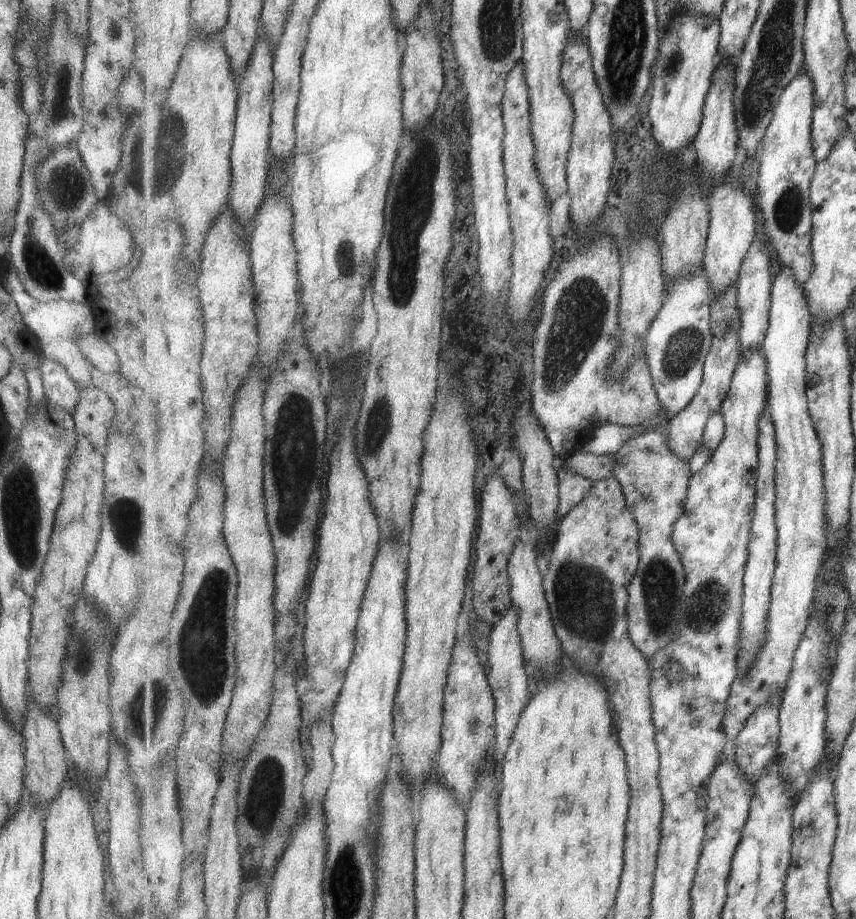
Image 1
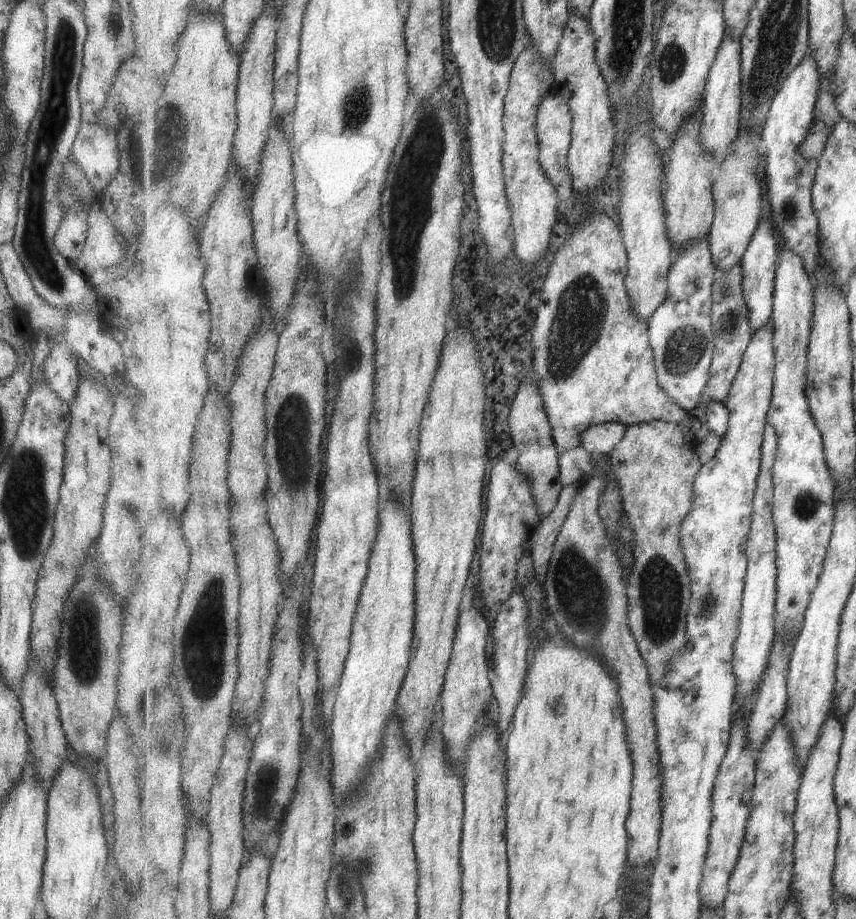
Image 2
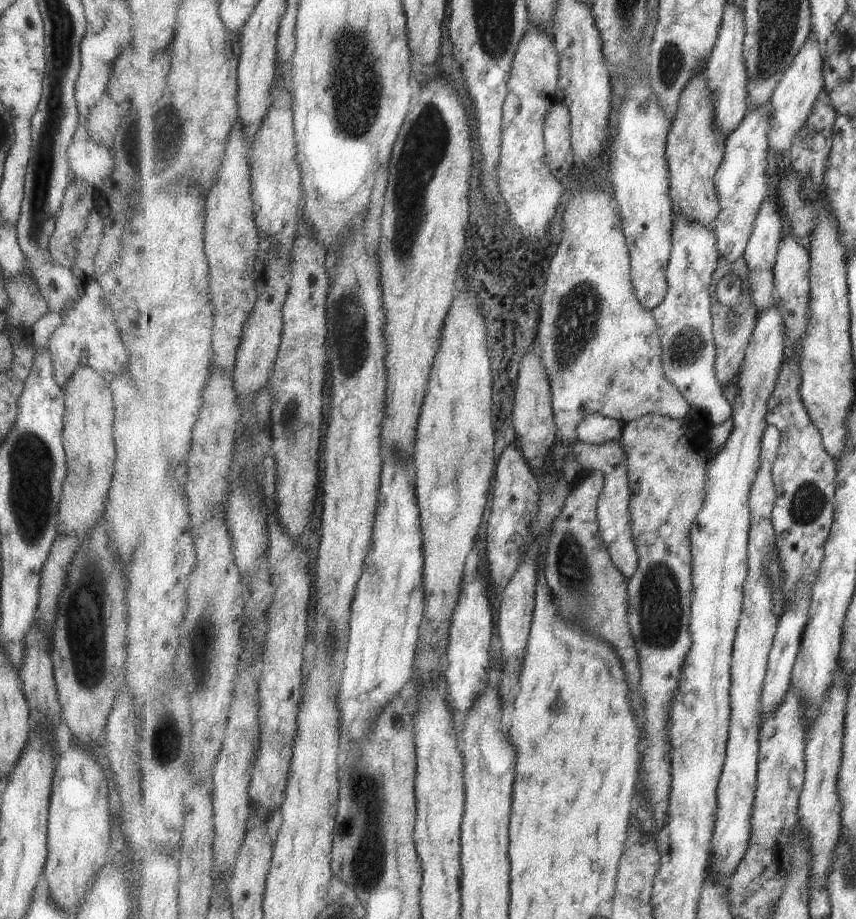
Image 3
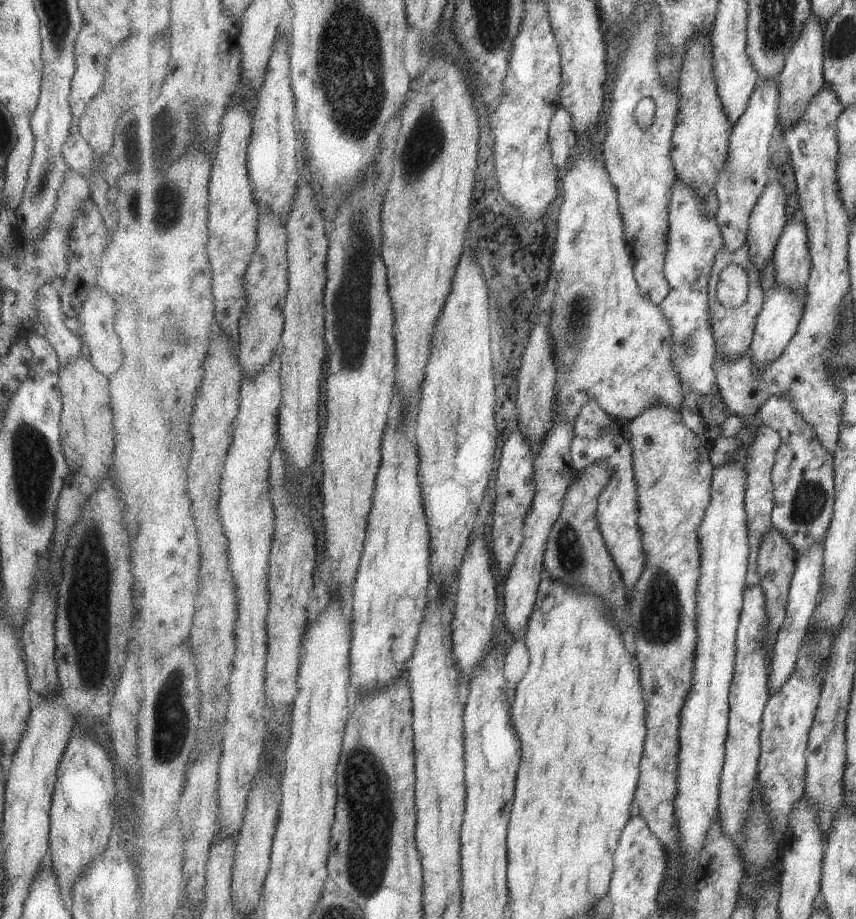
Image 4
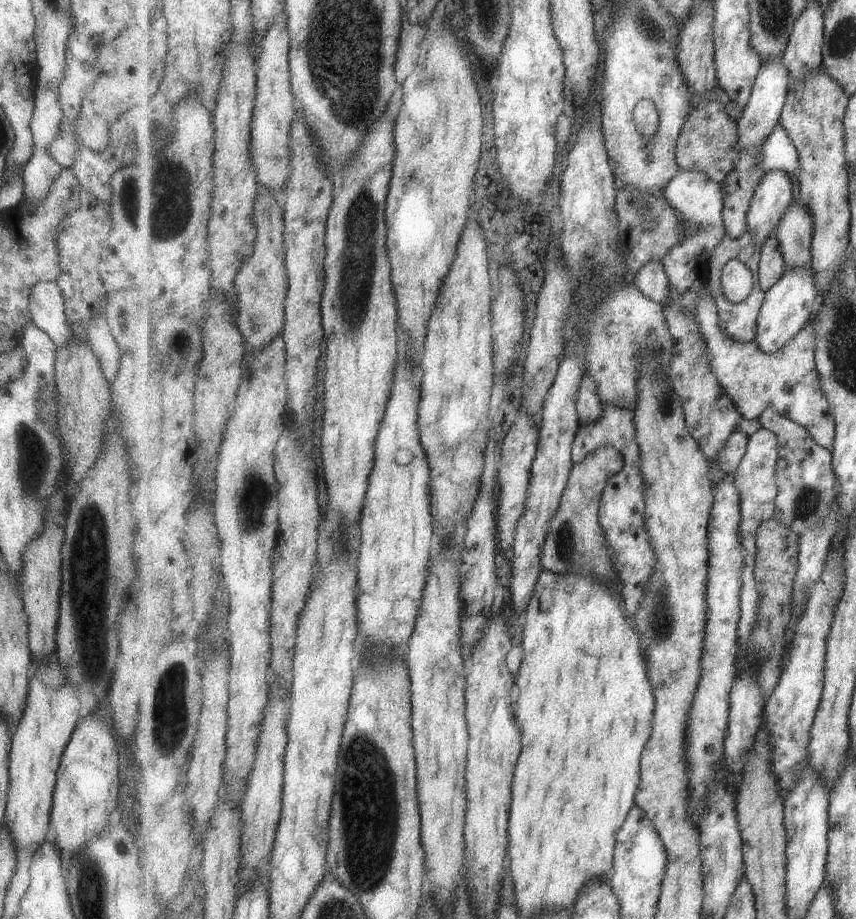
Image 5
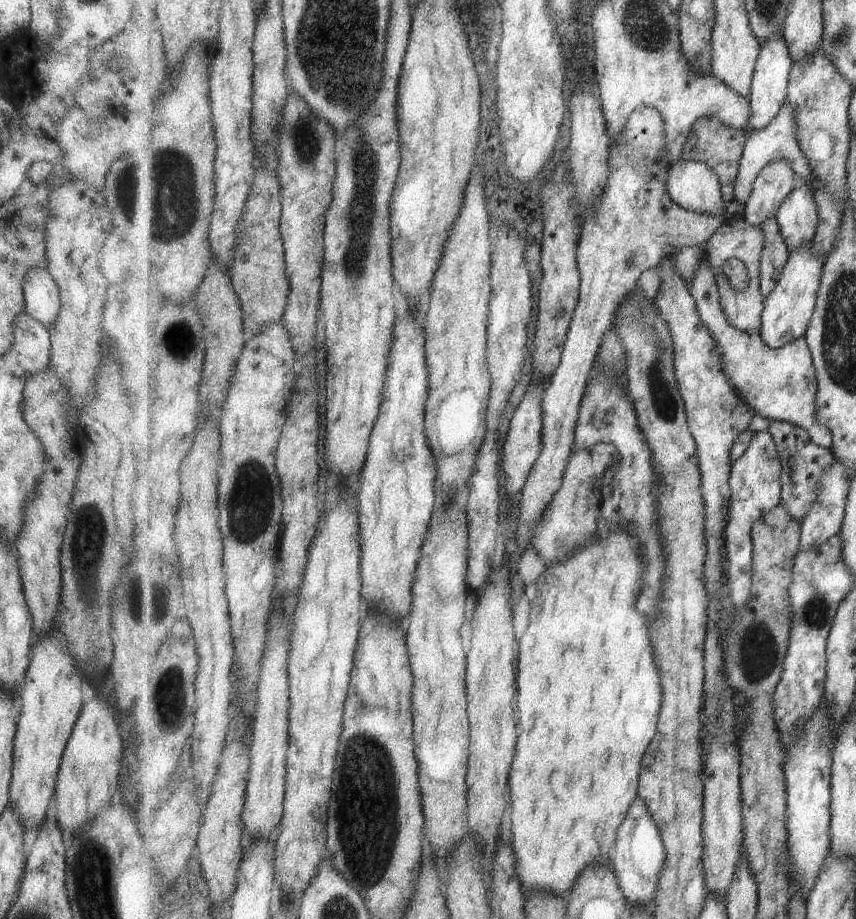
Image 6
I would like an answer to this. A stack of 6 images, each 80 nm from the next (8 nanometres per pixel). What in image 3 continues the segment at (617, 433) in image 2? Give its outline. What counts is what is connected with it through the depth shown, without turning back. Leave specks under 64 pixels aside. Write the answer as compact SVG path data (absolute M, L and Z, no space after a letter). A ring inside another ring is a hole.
M599 413L590 414L580 424L578 440L590 445L607 445L622 439L624 423Z

